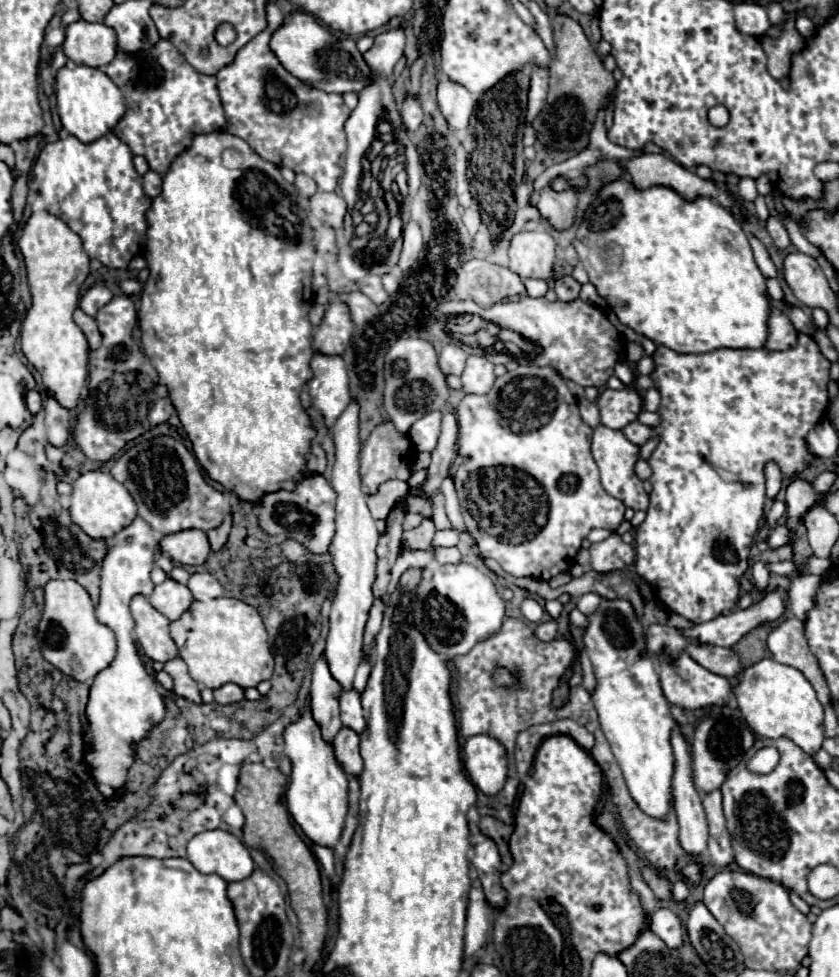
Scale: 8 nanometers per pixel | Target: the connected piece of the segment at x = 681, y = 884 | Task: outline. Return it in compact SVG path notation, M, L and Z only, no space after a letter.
M682 879L677 880L672 886L672 893L674 901L680 902L686 900L689 896L688 884Z

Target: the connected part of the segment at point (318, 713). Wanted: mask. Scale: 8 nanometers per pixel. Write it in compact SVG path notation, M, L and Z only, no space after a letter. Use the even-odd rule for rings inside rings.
M325 654L313 666L311 678L311 710L313 718L319 722L325 740L333 740L337 730L341 728L339 720L339 694L341 684L329 674L329 664L325 662Z

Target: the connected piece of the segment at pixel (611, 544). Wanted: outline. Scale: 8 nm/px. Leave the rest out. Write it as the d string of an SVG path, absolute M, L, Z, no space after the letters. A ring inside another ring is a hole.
M611 534L607 540L591 544L589 554L591 554L591 568L603 574L613 570L623 570L635 558L633 546L625 544L619 534Z

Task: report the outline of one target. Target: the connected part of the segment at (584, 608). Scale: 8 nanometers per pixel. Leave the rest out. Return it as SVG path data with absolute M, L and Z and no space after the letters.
M583 594L583 596L579 598L579 602L577 602L577 608L579 608L583 614L591 614L591 612L597 610L599 602L601 602L601 598L599 598L597 594Z

